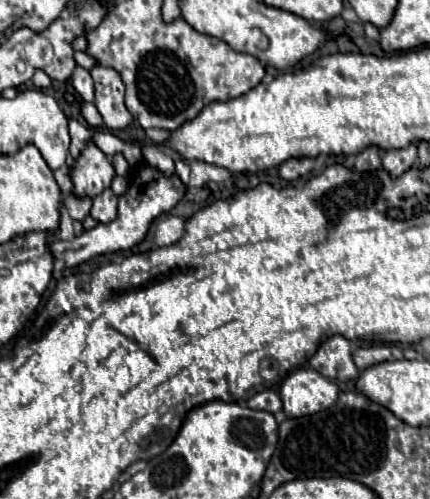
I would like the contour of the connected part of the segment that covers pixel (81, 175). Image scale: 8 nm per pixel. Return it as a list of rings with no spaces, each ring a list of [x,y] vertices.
[[[90,143],[72,167],[74,195],[94,197],[110,187],[114,175],[114,167],[108,157],[94,143]]]

